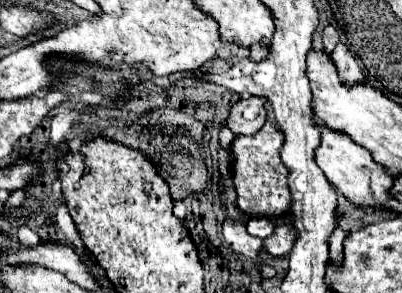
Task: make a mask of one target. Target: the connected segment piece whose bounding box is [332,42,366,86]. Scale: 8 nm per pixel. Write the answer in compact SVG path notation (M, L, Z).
M342 42L334 48L332 62L334 62L336 70L338 70L338 76L340 76L342 84L354 86L354 84L364 84L366 82L366 78L364 78L364 74L360 70L356 58L352 56L352 52Z

